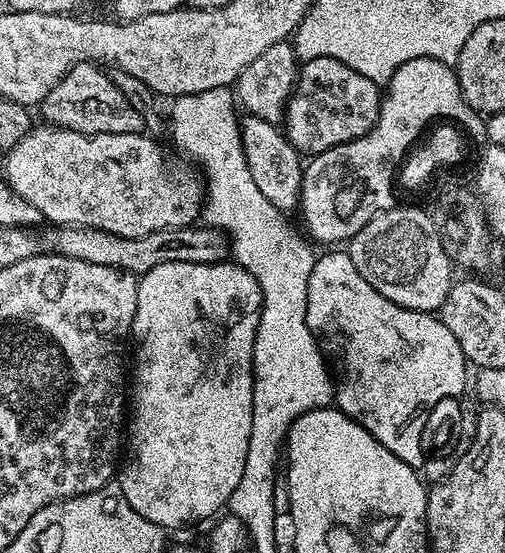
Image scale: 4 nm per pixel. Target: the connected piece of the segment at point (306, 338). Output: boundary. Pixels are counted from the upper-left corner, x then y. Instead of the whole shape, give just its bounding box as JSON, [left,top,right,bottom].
[171,87,335,524]

